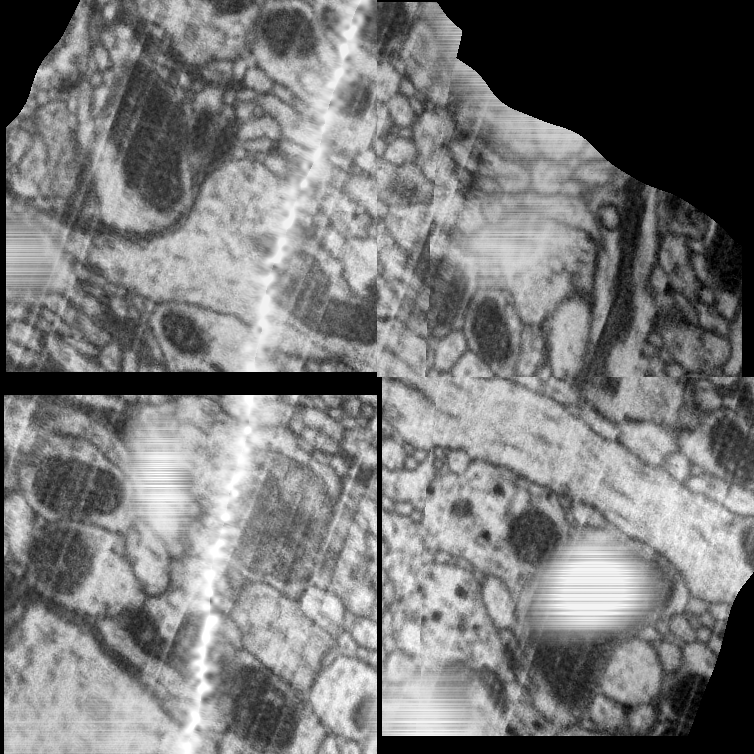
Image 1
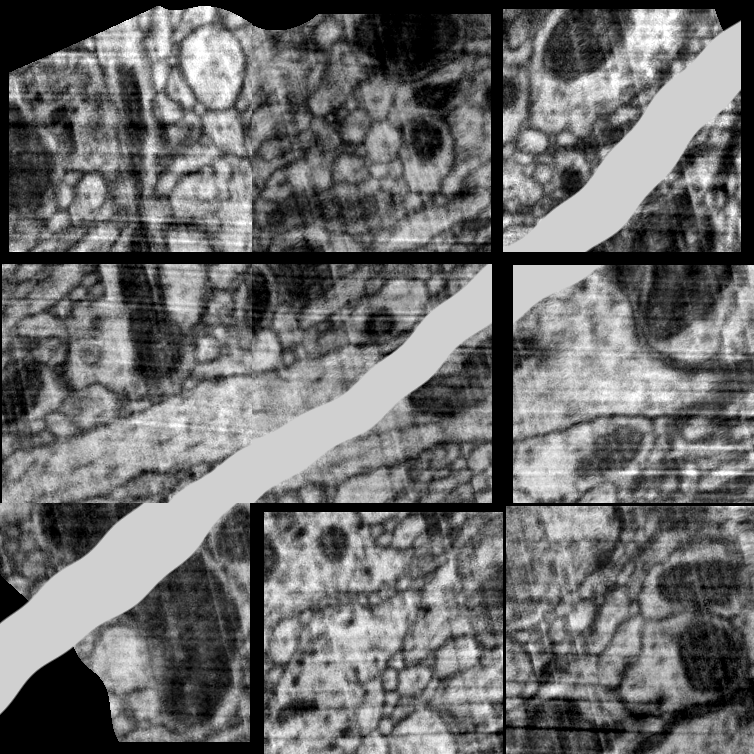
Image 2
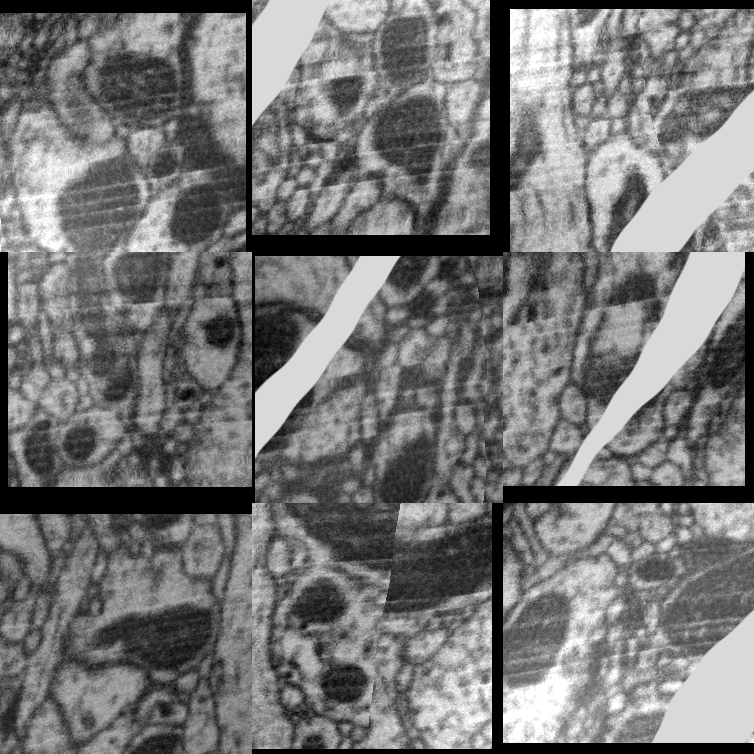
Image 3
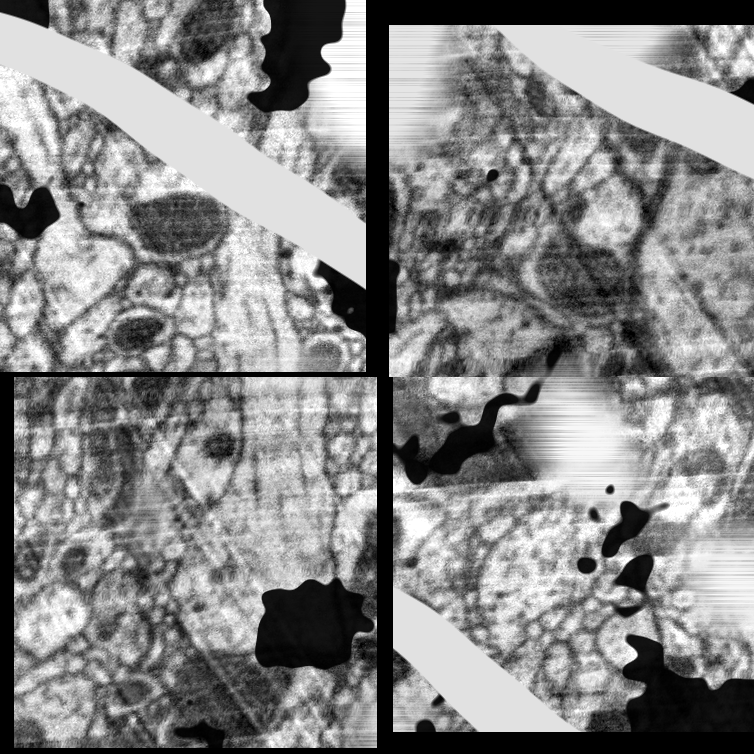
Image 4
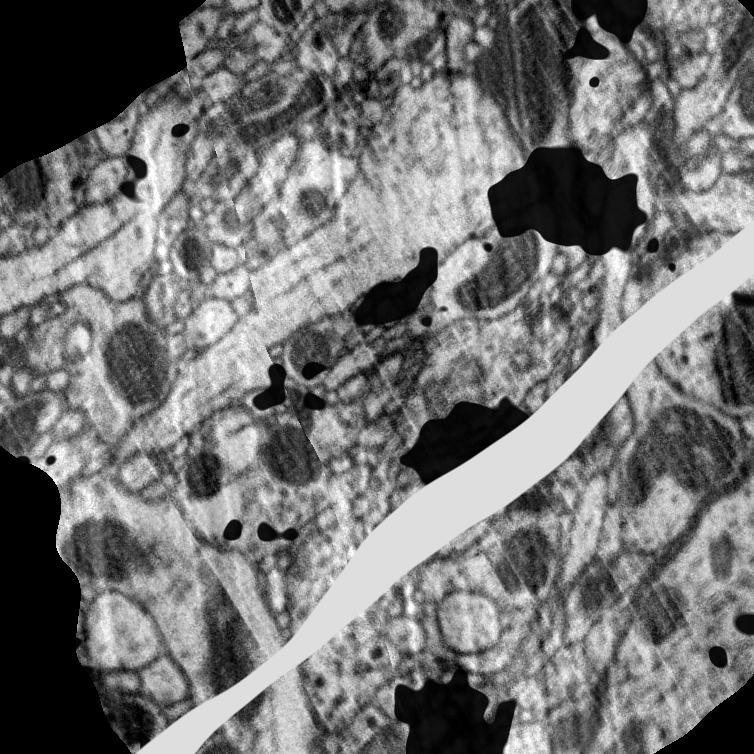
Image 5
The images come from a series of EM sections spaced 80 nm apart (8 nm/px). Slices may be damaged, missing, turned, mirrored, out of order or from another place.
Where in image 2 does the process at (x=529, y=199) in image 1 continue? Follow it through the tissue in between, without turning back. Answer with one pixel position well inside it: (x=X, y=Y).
(x=183, y=162)

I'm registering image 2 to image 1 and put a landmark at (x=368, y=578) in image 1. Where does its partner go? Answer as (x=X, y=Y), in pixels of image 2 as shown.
(x=414, y=625)

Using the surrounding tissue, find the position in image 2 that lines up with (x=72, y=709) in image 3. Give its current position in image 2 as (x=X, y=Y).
(x=189, y=220)

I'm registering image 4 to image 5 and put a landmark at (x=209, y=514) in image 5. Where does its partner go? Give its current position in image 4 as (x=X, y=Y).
(x=409, y=516)

